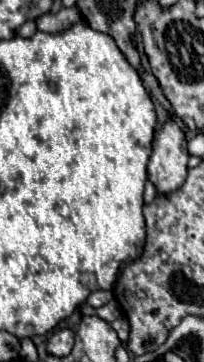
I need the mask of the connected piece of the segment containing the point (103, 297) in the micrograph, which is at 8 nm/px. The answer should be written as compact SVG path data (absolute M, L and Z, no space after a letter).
M98 290L95 292L92 292L87 300L86 303L90 305L93 308L99 308L106 303L108 303L113 298L113 293L103 290Z

